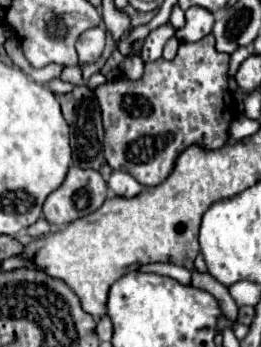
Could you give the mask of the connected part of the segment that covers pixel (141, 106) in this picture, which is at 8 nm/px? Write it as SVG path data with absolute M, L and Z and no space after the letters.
M208 34L206 38L198 40L198 42L182 42L180 48L178 48L178 54L174 60L164 60L164 58L158 58L156 62L146 62L144 64L144 74L140 80L130 80L126 76L120 76L112 82L104 82L102 86L96 88L96 98L100 102L100 110L102 110L102 120L104 120L104 130L106 130L106 138L104 138L104 156L106 156L106 162L110 164L112 170L124 170L128 174L132 174L142 186L156 186L160 182L166 180L166 176L172 172L174 168L174 160L178 158L178 154L192 146L192 144L200 144L204 148L210 148L210 150L216 150L216 148L222 148L226 142L228 142L228 128L230 128L230 122L234 118L234 100L232 100L232 94L228 90L228 80L226 80L226 72L228 72L228 54L222 54L216 50L214 46L214 36Z

